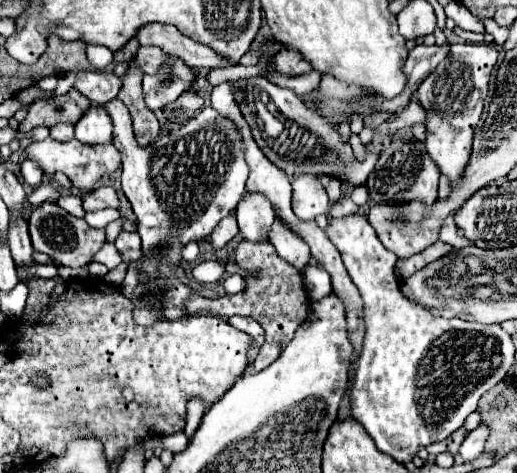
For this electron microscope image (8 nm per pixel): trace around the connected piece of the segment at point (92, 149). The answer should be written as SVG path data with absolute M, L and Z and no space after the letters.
M45 138L41 142L31 142L21 152L19 164L23 164L25 160L39 164L41 172L47 178L55 176L57 172L63 172L73 182L75 188L83 190L83 194L91 192L101 178L105 178L105 176L109 176L121 168L121 154L113 144L109 144L109 146L81 146L81 142L77 142L75 138L69 142L57 142L53 138Z

